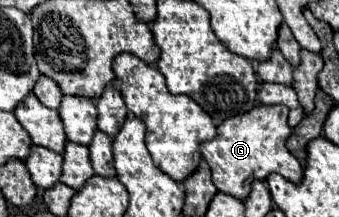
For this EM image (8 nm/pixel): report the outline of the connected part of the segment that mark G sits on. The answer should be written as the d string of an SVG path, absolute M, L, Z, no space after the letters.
M256 105L252 111L234 115L218 125L218 137L204 143L202 157L212 169L212 181L218 191L246 201L254 181L264 181L268 175L278 173L292 183L300 183L304 169L300 161L286 149L286 141L292 129L288 125L288 113L282 105Z

